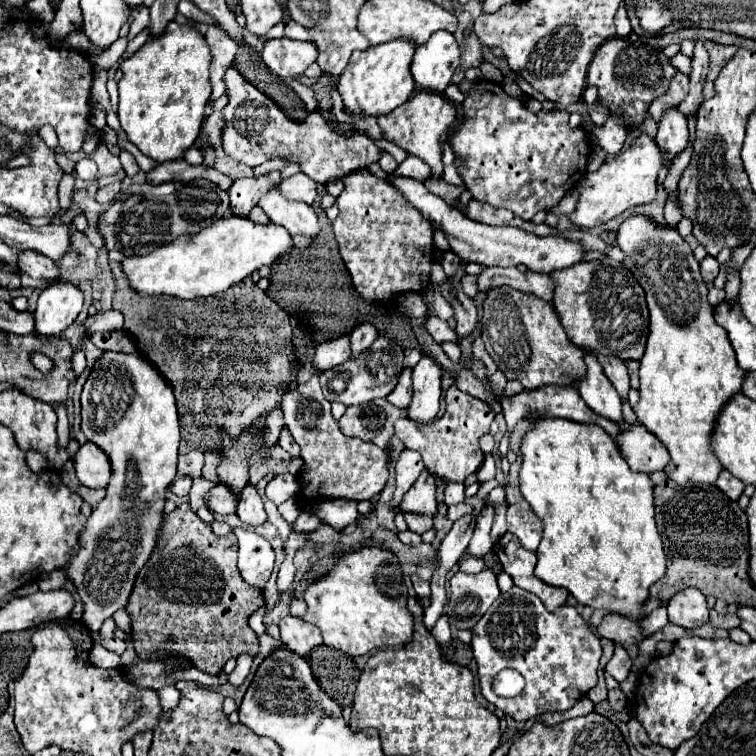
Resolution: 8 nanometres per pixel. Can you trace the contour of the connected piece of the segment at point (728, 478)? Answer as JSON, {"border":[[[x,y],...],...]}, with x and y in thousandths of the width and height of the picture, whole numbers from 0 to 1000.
{"border":[[[959,620],[954,623],[946,644],[951,644],[951,647],[954,647],[964,660],[970,660],[970,663],[978,663],[980,652],[983,652],[983,647],[985,647],[985,642],[980,639],[980,634],[970,631],[970,628],[967,628],[964,623],[959,623]]]}

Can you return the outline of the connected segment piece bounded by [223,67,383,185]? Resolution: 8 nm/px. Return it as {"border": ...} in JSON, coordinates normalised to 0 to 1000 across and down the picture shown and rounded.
{"border":[[[311,89],[300,94],[300,126],[303,139],[295,144],[295,197],[329,221],[340,221],[356,210],[372,208],[393,216],[398,226],[417,242],[433,245],[438,239],[454,237],[462,229],[485,224],[491,216],[499,216],[504,210],[507,200],[493,189],[493,184],[478,176],[451,176],[440,171],[435,160],[419,147],[407,151],[399,161],[382,157],[353,126],[324,107]]]}

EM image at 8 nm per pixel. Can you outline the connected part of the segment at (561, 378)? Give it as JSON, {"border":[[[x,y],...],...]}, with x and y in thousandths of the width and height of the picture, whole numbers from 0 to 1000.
{"border":[[[676,380],[647,382],[639,398],[636,448],[671,504],[689,504],[694,517],[721,509],[750,512],[774,499],[774,464],[755,454],[731,403],[718,401],[713,393],[692,390]]]}

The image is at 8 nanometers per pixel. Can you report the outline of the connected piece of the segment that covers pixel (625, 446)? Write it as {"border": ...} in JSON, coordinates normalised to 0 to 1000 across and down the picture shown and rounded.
{"border":[[[837,562],[827,573],[816,575],[813,586],[837,623],[864,626],[880,620],[882,615],[882,594],[851,562]]]}

